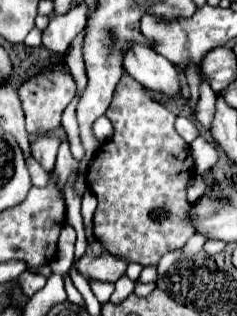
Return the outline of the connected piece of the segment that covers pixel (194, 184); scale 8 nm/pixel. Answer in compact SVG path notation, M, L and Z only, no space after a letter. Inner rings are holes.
M193 175L187 186L187 198L191 204L194 204L198 198L204 194L207 186L200 175Z

